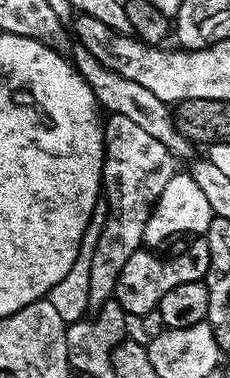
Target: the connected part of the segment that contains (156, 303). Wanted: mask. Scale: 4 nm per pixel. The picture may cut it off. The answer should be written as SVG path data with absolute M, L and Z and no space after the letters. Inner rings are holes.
M196 238L192 245L181 256L172 256L163 260L155 256L155 251L141 250L135 252L122 266L122 274L118 274L118 282L114 299L122 306L125 314L150 314L157 311L162 302L162 294L171 290L173 286L182 286L182 282L198 282L204 280L210 266L210 246L207 239ZM148 251L148 252L147 252Z

